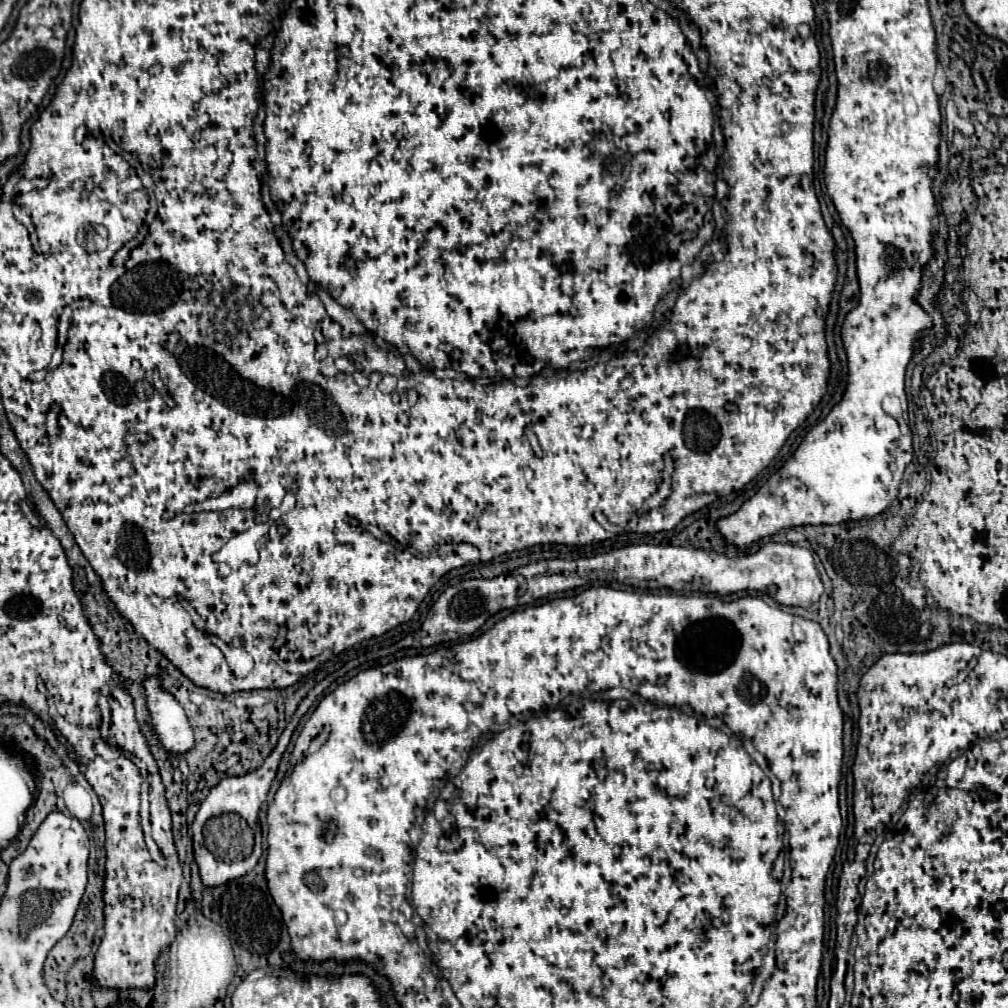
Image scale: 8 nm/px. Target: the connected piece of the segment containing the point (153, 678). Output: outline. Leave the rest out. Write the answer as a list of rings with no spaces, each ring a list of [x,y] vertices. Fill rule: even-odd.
[[[147,675],[143,681],[143,693],[147,697],[149,721],[153,733],[169,755],[183,755],[193,749],[193,729],[179,701],[161,687],[157,675]]]

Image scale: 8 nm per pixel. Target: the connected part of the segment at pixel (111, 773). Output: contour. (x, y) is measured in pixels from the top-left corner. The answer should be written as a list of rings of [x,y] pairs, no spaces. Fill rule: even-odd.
[[[111,689],[111,727],[109,727],[109,737],[107,743],[121,749],[123,757],[115,761],[103,761],[97,757],[95,761],[89,763],[85,777],[95,789],[101,807],[103,807],[103,821],[105,821],[105,883],[103,883],[103,915],[105,915],[105,935],[101,937],[99,951],[95,953],[95,967],[93,967],[93,981],[95,985],[107,985],[111,989],[153,989],[157,971],[155,971],[155,961],[161,951],[169,949],[169,945],[175,939],[175,905],[177,905],[177,891],[183,881],[181,875],[181,865],[177,859],[177,851],[173,845],[173,835],[171,835],[171,813],[165,803],[165,789],[161,783],[161,777],[157,773],[157,767],[149,769],[149,801],[151,801],[151,835],[153,841],[159,847],[161,853],[161,863],[153,861],[145,839],[143,839],[143,829],[141,829],[141,817],[139,817],[139,785],[141,785],[141,775],[137,765],[133,763],[131,757],[139,757],[137,753],[145,751],[145,765],[155,765],[155,759],[151,757],[143,735],[139,733],[139,725],[135,721],[135,709],[131,703],[131,697],[123,689]]]

